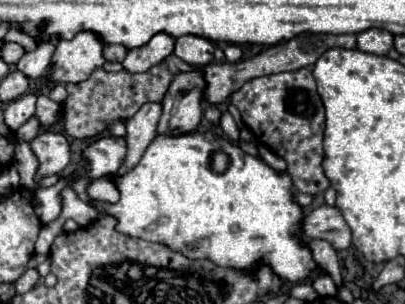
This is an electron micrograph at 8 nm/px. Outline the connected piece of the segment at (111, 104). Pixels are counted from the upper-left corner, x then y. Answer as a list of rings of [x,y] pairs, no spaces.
[[[169,54],[163,62],[139,74],[131,74],[127,70],[105,72],[103,68],[95,68],[85,82],[67,84],[67,98],[63,102],[65,132],[73,138],[95,138],[115,120],[131,118],[145,102],[161,102],[167,92],[167,84],[171,84],[171,76],[175,76],[175,72],[189,72],[189,70],[191,66],[179,60],[175,54]]]

